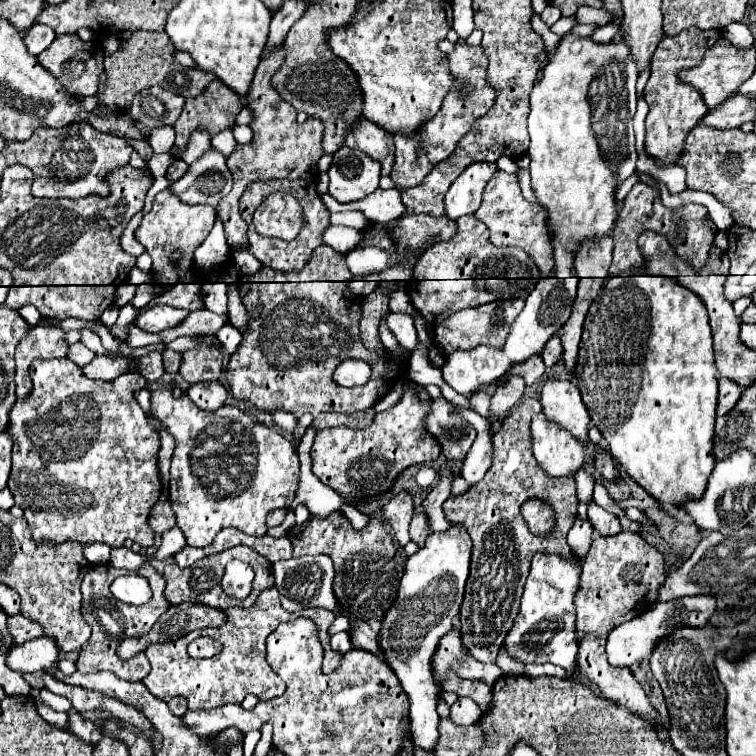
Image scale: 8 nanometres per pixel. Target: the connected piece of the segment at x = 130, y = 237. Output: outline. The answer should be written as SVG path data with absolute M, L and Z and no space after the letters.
M138 212L138 214L134 214L134 216L132 216L132 220L128 222L128 226L124 228L124 234L120 236L120 246L126 250L126 254L140 256L140 246L142 246L142 244L136 240L134 232L136 232L136 228L140 226L140 222L142 222L142 216L144 216L144 212Z

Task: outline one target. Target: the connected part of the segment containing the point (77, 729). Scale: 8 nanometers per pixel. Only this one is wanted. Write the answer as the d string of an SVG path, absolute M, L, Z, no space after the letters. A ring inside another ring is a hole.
M74 708L68 714L70 714L70 732L76 734L78 738L90 742L92 746L96 746L96 742L100 740L100 730L92 722L84 720Z

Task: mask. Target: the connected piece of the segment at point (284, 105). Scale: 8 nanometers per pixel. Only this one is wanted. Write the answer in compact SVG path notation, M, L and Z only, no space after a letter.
M284 44L272 48L262 62L256 68L256 76L252 80L250 92L248 92L248 106L254 110L254 122L250 124L254 138L250 144L238 146L234 150L234 154L228 158L228 168L234 176L234 186L230 190L228 196L224 196L216 208L218 216L224 222L224 230L226 230L226 238L230 246L240 246L246 248L246 222L242 220L240 212L238 212L238 200L242 196L242 192L246 190L248 182L252 180L272 180L272 178L312 178L318 176L318 160L322 158L324 150L320 146L322 140L322 122L318 118L310 118L310 126L300 126L296 122L296 110L292 110L292 106L288 106L288 102L284 102L280 98L280 94L276 94L276 90L272 90L272 74L276 74L276 68L280 68L284 64L286 58L286 48Z

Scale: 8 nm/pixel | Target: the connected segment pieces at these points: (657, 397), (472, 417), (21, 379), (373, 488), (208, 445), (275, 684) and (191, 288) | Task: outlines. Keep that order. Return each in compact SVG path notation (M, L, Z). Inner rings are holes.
M628 274L626 276L626 292L624 292L624 276L608 278L600 290L600 294L590 304L590 310L584 320L584 334L580 342L580 354L576 364L576 380L582 392L582 400L588 408L592 422L600 428L604 438L610 444L610 454L620 462L620 466L628 472L632 480L636 480L644 490L648 490L660 504L676 504L684 498L700 498L706 480L714 468L712 458L712 434L714 434L714 418L716 418L716 396L718 396L718 378L714 366L714 352L712 352L712 330L708 324L708 314L704 310L704 302L698 294L678 284L676 278L660 278L652 274Z
M454 404L454 410L456 410L456 414L460 414L460 418L464 418L466 422L470 422L474 426L474 430L478 432L478 436L476 436L470 452L464 458L462 470L460 470L460 476L470 486L474 486L476 482L480 482L484 478L486 470L490 468L490 462L492 462L492 432L488 428L486 418L482 418L474 410L460 408L456 404Z
M56 320L52 324L40 324L32 326L32 330L24 336L24 340L16 348L16 396L18 400L24 400L30 392L30 362L34 358L64 358L68 350L68 342L64 340L64 332L56 326Z
M412 384L392 408L374 416L372 426L362 430L328 428L318 432L312 444L312 472L346 502L370 498L388 490L404 468L434 462L442 452L440 442L424 430L424 414L428 414L430 404L432 398L426 392L426 386Z
M170 388L152 392L152 414L176 440L170 502L188 546L208 546L228 526L250 536L264 536L268 512L294 502L300 460L294 446L276 430L250 420L236 406L222 406L214 412L200 410L186 394L176 400Z
M276 588L262 590L258 600L250 608L230 606L228 610L224 610L224 614L226 614L224 626L202 628L202 630L190 632L178 640L148 646L146 654L148 654L152 670L142 680L142 684L146 684L146 688L156 698L168 702L174 696L184 696L188 700L190 710L210 710L210 708L224 706L230 702L240 704L244 700L244 696L248 696L248 694L258 696L258 700L270 700L270 698L284 694L284 682L278 678L278 674L266 662L264 642L266 642L268 634L274 632L280 622L290 622L290 620L296 620L298 616L306 616L306 618L314 620L318 626L318 632L320 632L318 636L320 636L320 642L324 648L324 662L322 662L324 674L332 674L344 656L342 652L334 652L330 648L328 628L332 626L336 614L332 614L332 610L324 610L324 608L308 608L308 610L298 610L298 612L290 614L280 606ZM200 636L216 638L222 644L220 654L216 654L212 658L190 658L186 648L194 638L200 638Z
M196 282L174 284L170 288L166 288L158 298L154 298L144 308L152 308L156 304L168 304L186 310L200 310L200 308L204 308L204 302L202 302L202 296L200 296L200 284L196 284Z

